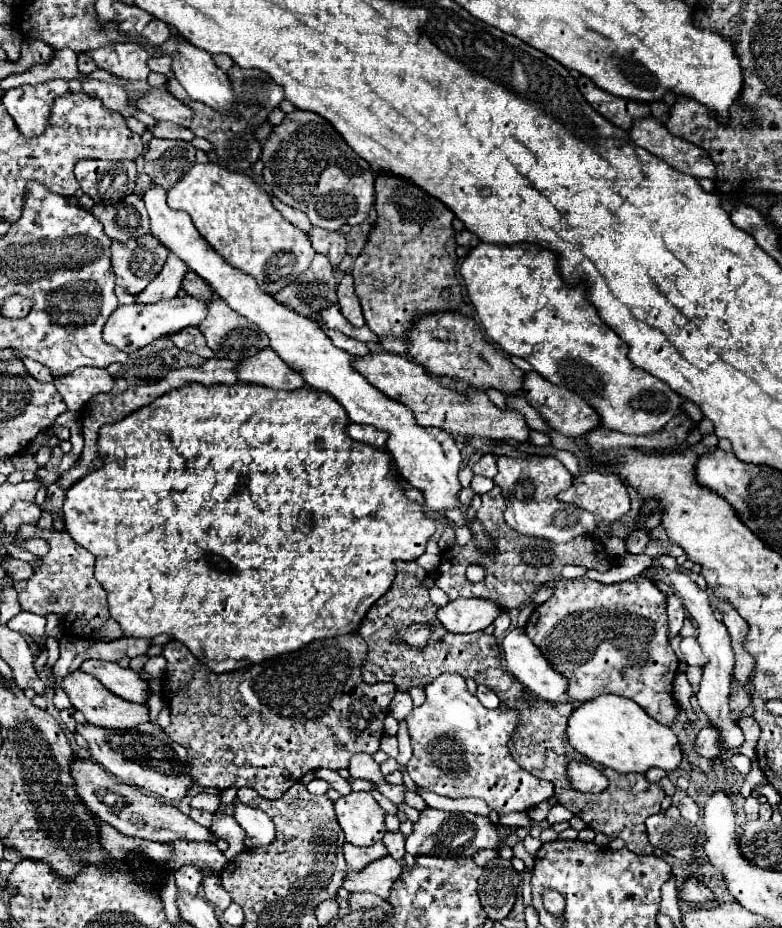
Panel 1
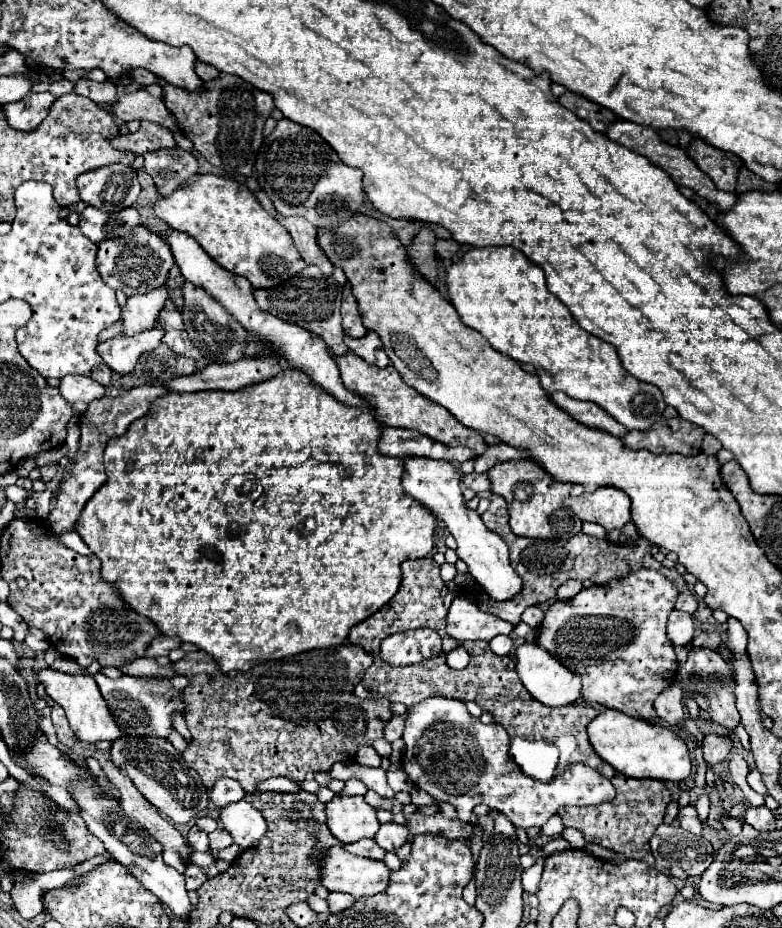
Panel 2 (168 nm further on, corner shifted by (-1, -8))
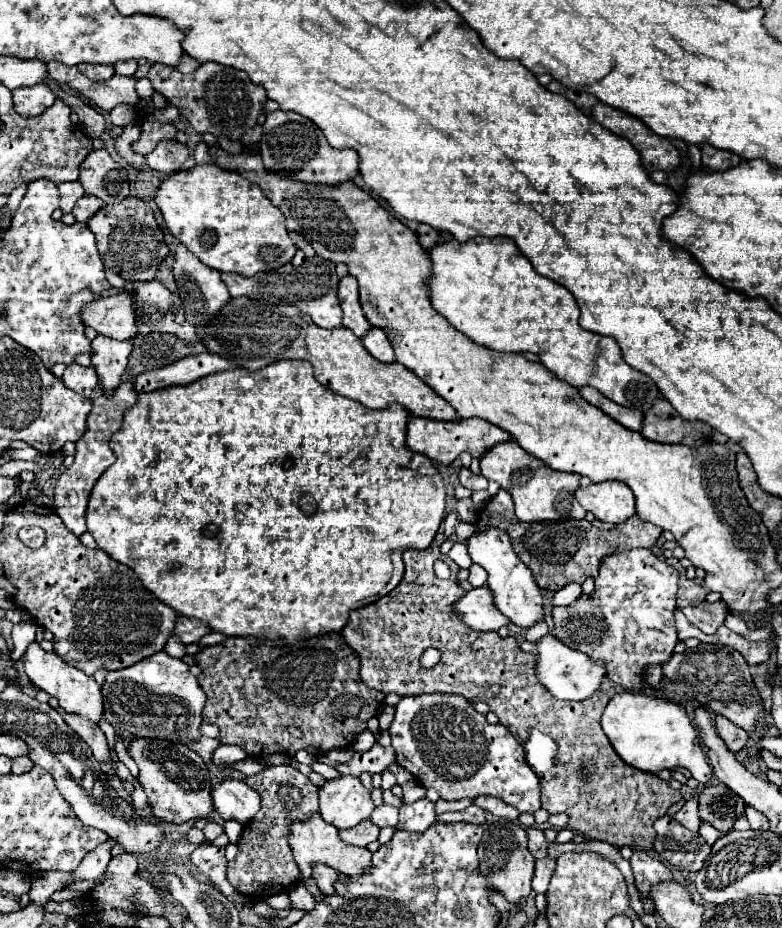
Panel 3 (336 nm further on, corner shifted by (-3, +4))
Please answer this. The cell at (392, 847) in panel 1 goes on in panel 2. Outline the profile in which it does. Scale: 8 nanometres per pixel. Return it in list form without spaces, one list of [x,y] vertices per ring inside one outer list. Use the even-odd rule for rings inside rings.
[[[385,823],[379,827],[375,841],[379,843],[379,847],[383,847],[385,851],[393,851],[397,847],[401,847],[409,837],[409,831],[405,825],[397,825],[397,823]]]

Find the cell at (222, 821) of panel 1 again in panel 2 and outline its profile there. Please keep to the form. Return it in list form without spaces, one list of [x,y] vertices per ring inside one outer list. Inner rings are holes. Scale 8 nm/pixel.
[[[215,829],[213,833],[209,833],[209,849],[211,851],[219,851],[219,849],[225,849],[233,843],[231,835],[225,833],[225,829]]]

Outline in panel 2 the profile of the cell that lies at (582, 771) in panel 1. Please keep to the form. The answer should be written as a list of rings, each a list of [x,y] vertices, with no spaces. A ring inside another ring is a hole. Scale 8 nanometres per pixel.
[[[429,697],[421,705],[409,707],[403,741],[405,759],[401,759],[401,767],[411,783],[427,791],[435,801],[451,803],[457,809],[457,819],[465,823],[469,823],[477,803],[505,813],[515,827],[527,829],[533,825],[543,827],[563,805],[599,805],[615,797],[611,781],[587,765],[571,765],[551,783],[527,777],[509,755],[507,731],[497,723],[483,725],[457,699]]]

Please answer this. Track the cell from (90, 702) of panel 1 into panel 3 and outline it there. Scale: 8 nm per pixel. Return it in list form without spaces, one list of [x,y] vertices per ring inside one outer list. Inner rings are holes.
[[[31,643],[23,655],[25,659],[25,673],[31,679],[31,683],[43,691],[47,691],[51,697],[59,699],[59,707],[63,707],[67,713],[79,715],[89,719],[91,723],[99,723],[103,719],[103,695],[93,677],[87,673],[75,669],[73,665],[65,663],[55,651],[47,653],[39,647],[39,643]]]

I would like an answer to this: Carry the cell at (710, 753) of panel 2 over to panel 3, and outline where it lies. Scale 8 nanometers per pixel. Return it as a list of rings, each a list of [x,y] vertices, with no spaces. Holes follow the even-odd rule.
[[[717,715],[715,727],[717,727],[717,733],[719,733],[719,737],[725,741],[725,745],[727,745],[729,751],[737,753],[737,751],[741,751],[743,747],[747,747],[749,735],[747,735],[747,731],[743,731],[741,727],[733,725],[731,721],[727,721],[727,719],[721,717],[721,715]]]

